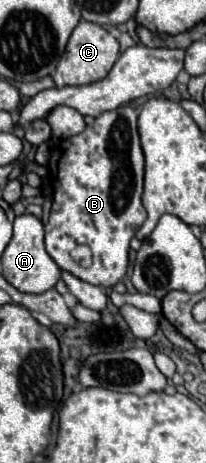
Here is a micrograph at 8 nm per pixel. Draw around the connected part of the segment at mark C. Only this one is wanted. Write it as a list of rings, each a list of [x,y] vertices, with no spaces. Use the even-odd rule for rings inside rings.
[[[80,20],[68,40],[64,56],[58,62],[54,84],[58,88],[64,88],[64,86],[80,86],[80,84],[92,84],[96,80],[102,80],[110,72],[118,56],[120,56],[120,46],[118,46],[118,40],[110,32],[106,32],[98,24]]]

